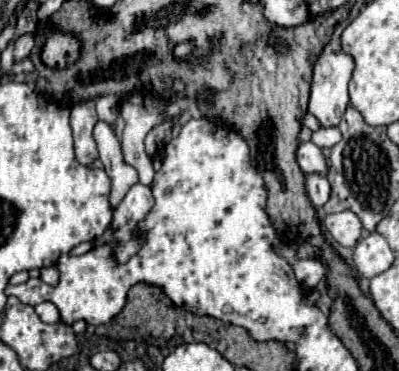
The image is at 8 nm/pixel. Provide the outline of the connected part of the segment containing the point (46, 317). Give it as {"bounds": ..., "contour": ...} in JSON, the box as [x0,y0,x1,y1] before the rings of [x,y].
{"bounds":[36,301,60,323],"contour":[[[49,301],[38,304],[36,313],[38,313],[38,317],[42,317],[42,321],[46,321],[46,323],[58,323],[58,321],[60,321],[58,309]]]}

